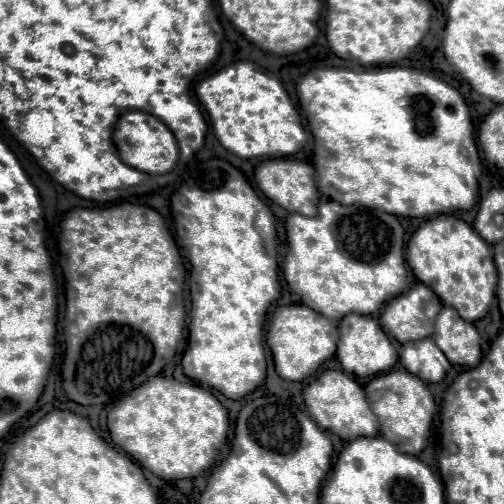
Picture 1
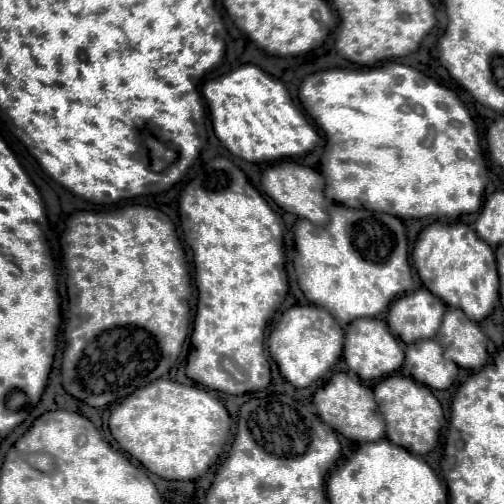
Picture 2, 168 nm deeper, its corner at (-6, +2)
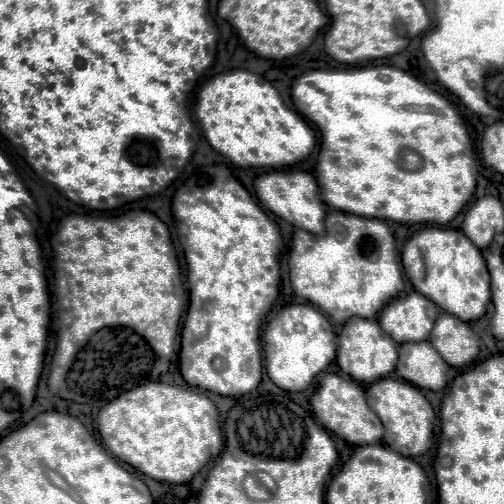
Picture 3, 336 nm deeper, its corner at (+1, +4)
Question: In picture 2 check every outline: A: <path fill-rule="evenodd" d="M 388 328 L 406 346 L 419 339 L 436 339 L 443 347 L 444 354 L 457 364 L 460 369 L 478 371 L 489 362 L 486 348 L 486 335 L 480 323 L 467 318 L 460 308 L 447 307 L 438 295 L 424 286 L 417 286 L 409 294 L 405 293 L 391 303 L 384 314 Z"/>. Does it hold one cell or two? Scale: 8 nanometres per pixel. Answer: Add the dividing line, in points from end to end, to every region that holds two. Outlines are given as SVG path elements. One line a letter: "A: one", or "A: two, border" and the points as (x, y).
A: two, border (448, 307), (444, 311), (442, 321), (436, 331), (436, 338)

